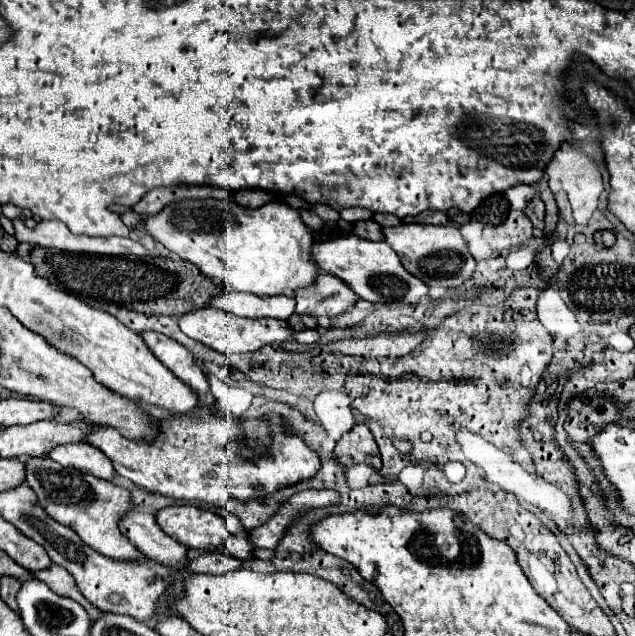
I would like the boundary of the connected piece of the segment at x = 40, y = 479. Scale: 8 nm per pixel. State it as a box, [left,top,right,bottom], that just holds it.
[24,457,144,561]

